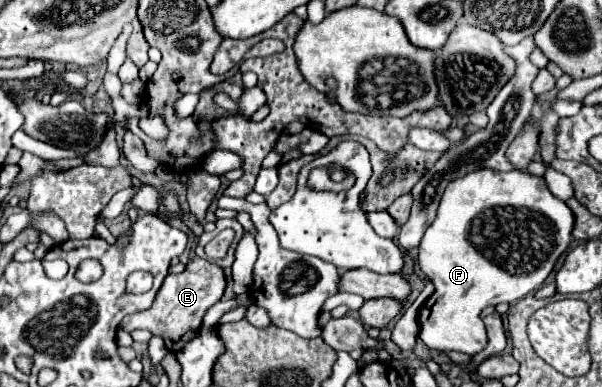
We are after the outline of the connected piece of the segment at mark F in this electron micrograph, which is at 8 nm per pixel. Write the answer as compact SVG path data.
M478 169L448 183L436 221L428 227L419 245L418 264L422 275L434 283L434 295L418 313L420 339L438 351L462 351L476 355L486 347L486 329L480 311L488 305L512 303L538 291L552 271L556 259L572 241L574 215L568 205L556 199L542 177L526 171L494 171Z

